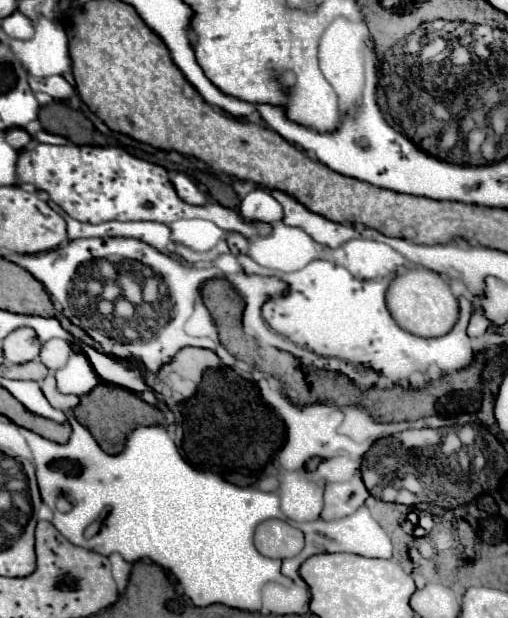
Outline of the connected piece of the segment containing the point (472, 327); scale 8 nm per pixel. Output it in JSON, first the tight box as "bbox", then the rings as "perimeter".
{"bbox":[468,310,492,338],"perimeter":[[[476,310],[472,312],[472,318],[470,318],[470,324],[468,324],[468,336],[474,338],[474,336],[482,336],[484,332],[488,332],[492,328],[492,322],[486,318],[484,312]]]}

